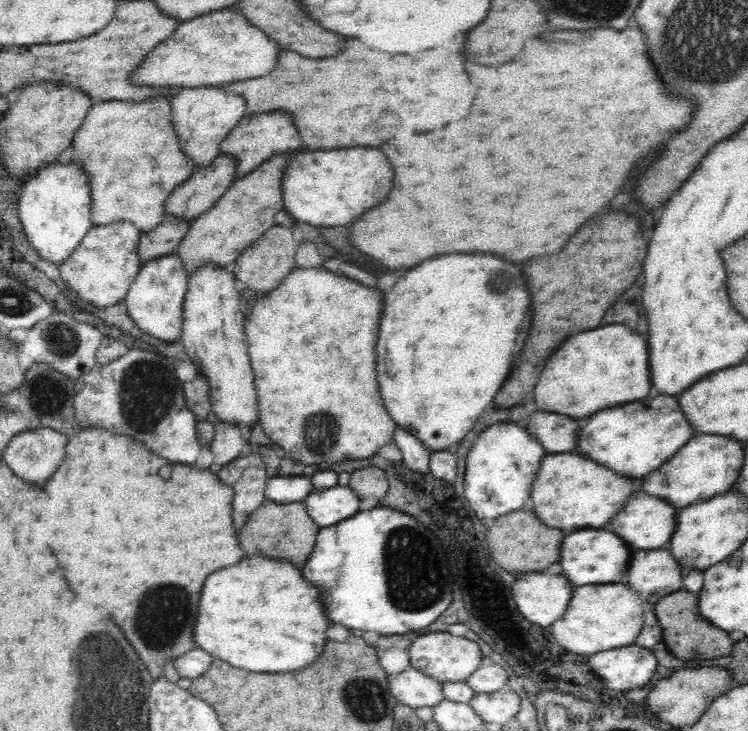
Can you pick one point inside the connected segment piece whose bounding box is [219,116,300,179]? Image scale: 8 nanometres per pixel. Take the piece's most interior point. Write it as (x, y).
(251, 142)

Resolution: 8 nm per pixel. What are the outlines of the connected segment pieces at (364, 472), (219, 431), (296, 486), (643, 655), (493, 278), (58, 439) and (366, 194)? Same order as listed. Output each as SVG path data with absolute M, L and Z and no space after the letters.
M370 466L369 468L362 468L352 472L348 487L357 494L360 500L370 497L380 500L386 496L389 488L386 478L384 470L376 466Z
M219 421L213 427L215 433L209 447L214 455L214 468L219 469L239 458L242 446L247 441L240 435L240 429L236 425Z
M276 476L269 478L265 498L277 503L305 502L312 492L313 485L308 476Z
M636 643L598 652L590 660L594 660L594 672L598 672L598 676L614 690L642 688L654 676L658 666L652 650Z
M448 254L448 256L424 260L420 266L412 268L406 276L402 276L386 296L376 356L379 391L385 409L398 427L421 440L430 453L455 450L462 438L474 428L476 420L481 418L485 410L492 407L494 397L516 363L514 360L522 350L528 330L530 330L530 300L526 300L526 292L522 292L522 286L518 286L518 272L512 270L512 266L506 268L506 264L498 264L498 260L490 260L490 256L466 256L466 254Z
M45 424L42 428L30 429L26 432L16 434L8 442L6 452L4 452L4 462L8 468L22 480L34 482L34 484L44 484L62 464L67 445L68 436L59 433L54 424Z
M340 148L330 152L306 152L294 154L286 162L281 176L283 209L298 223L318 226L342 226L350 224L358 212L366 212L370 204L378 204L390 188L392 168L386 156L374 148Z

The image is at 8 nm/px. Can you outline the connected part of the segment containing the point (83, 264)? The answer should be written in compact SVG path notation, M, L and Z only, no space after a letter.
M129 222L91 226L74 252L60 266L60 276L76 299L96 308L108 308L125 298L139 271L138 243L141 232Z

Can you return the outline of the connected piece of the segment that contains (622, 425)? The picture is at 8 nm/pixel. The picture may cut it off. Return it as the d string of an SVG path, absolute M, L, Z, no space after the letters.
M662 394L650 398L648 395L648 398L632 404L596 412L588 422L581 420L574 450L580 456L589 456L597 464L610 464L607 468L617 474L644 478L658 466L662 467L696 434L698 432L694 432L676 398Z

